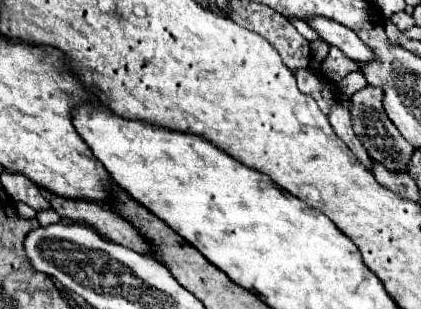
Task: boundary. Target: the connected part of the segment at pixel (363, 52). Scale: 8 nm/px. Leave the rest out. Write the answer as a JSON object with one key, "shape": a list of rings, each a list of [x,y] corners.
{"shape":[[[314,17],[308,21],[308,25],[314,27],[326,43],[342,49],[350,59],[358,63],[376,61],[376,53],[368,45],[364,45],[352,29],[346,29],[344,25],[330,21],[326,17]]]}

